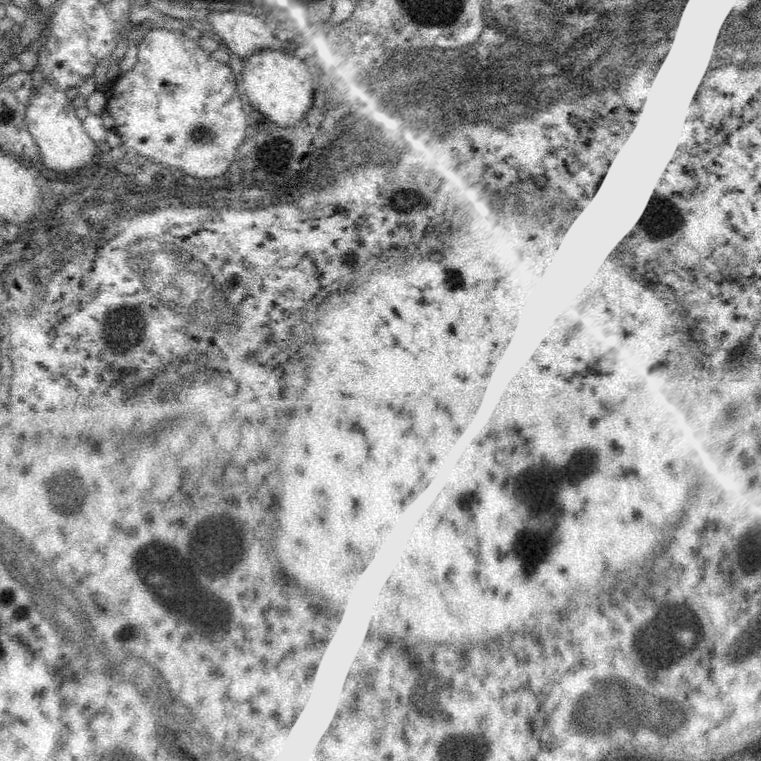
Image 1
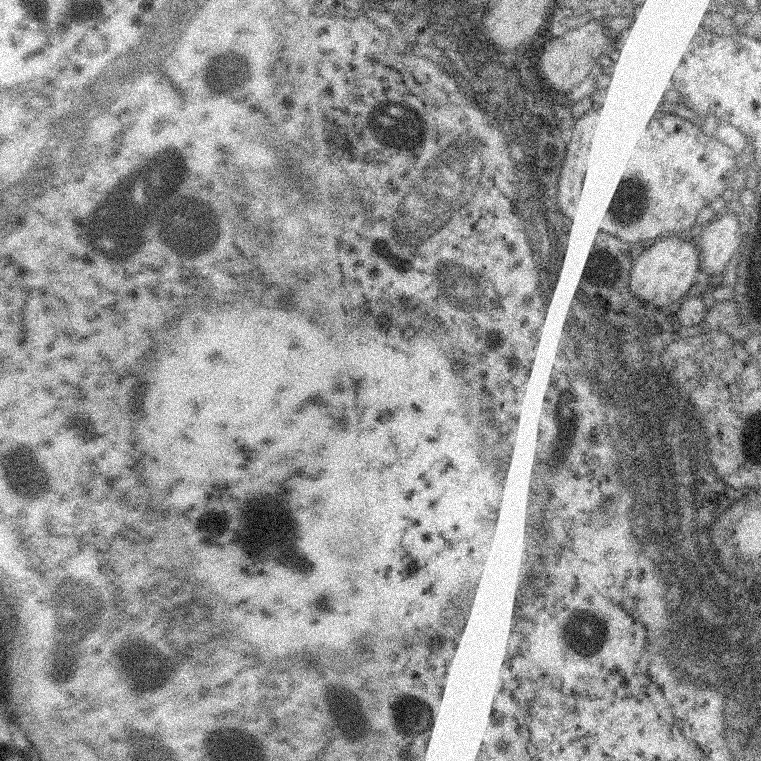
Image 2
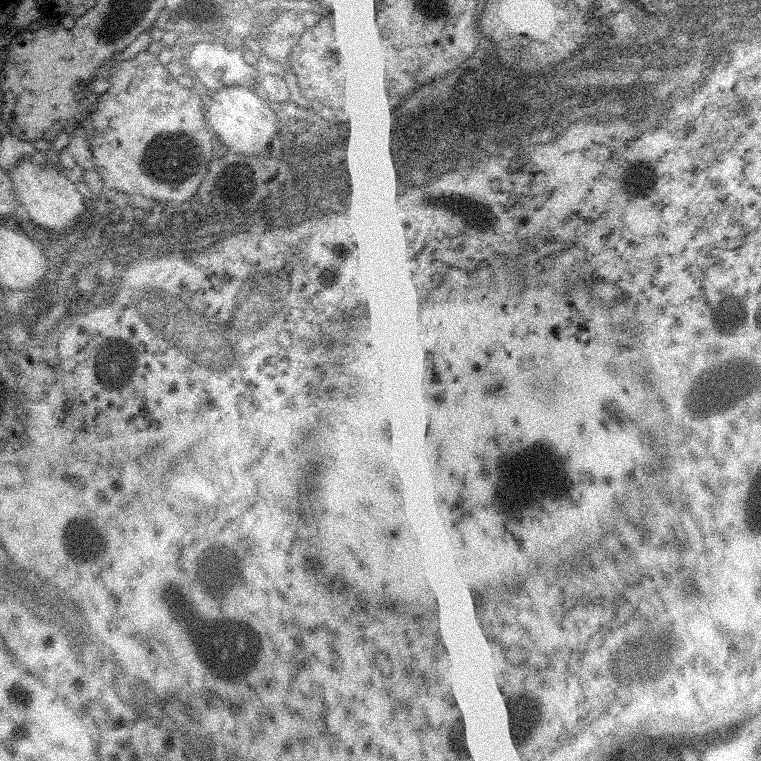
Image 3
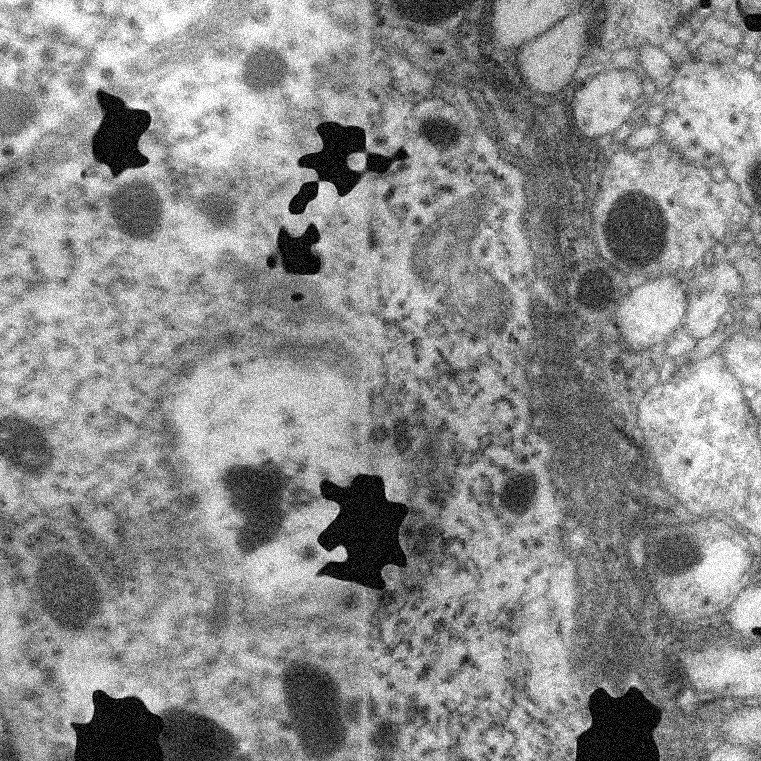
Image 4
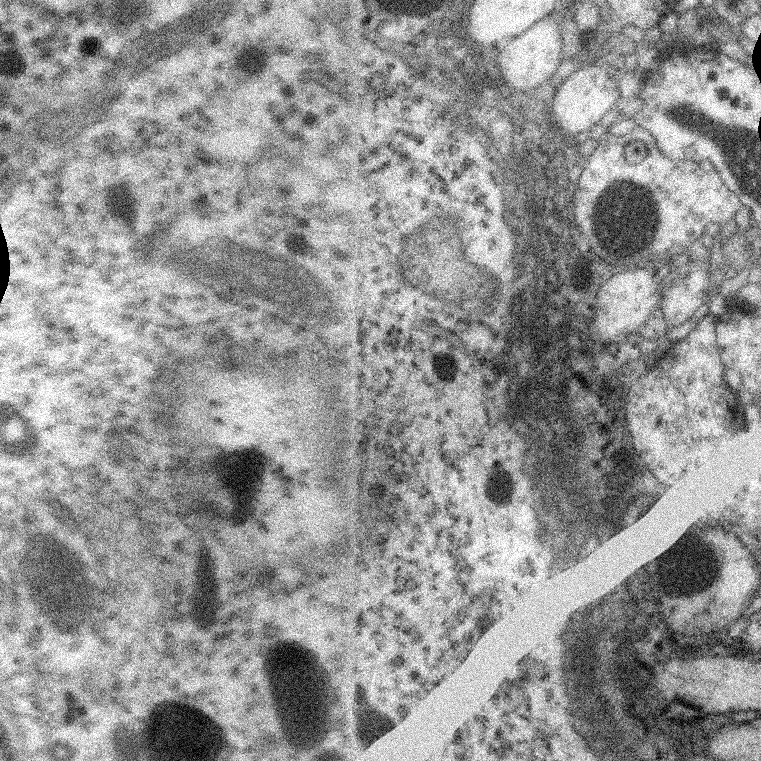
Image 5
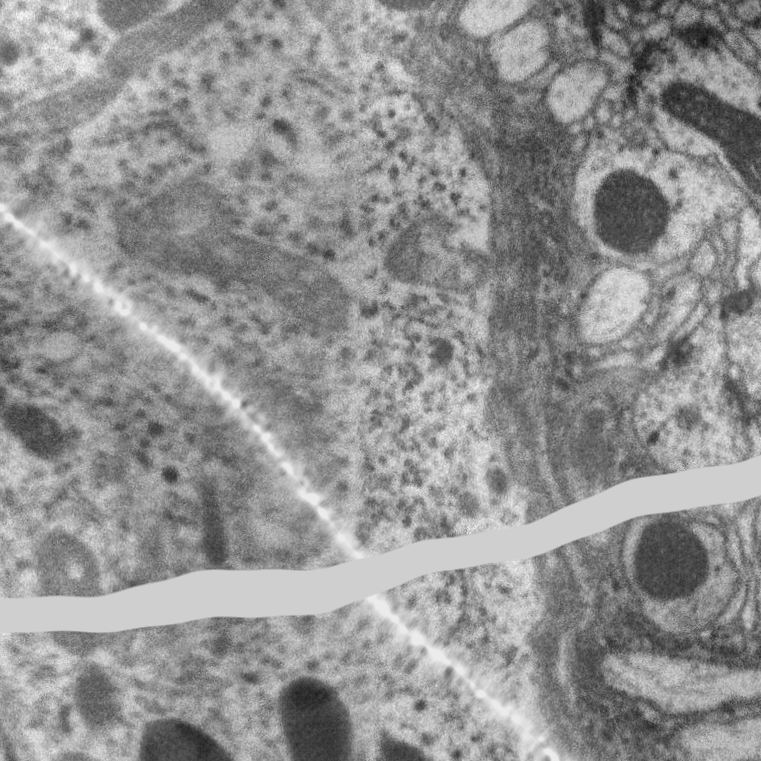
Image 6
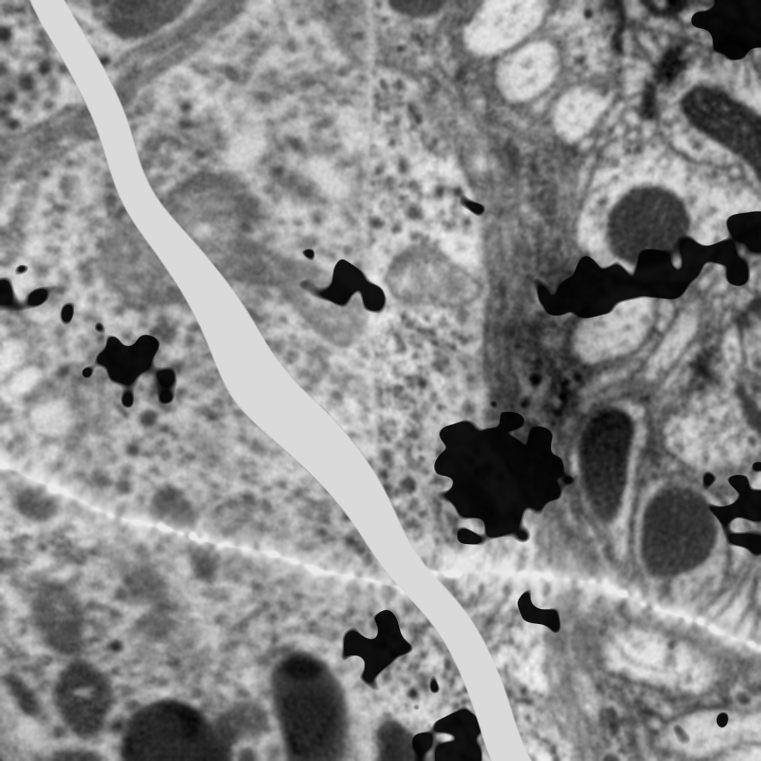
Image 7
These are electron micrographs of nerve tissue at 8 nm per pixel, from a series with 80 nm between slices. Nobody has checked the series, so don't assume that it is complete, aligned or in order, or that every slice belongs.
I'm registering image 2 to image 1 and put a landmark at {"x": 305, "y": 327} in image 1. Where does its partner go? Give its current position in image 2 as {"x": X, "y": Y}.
{"x": 417, "y": 298}

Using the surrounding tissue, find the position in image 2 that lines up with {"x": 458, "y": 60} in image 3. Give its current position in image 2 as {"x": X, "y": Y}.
{"x": 712, "y": 464}

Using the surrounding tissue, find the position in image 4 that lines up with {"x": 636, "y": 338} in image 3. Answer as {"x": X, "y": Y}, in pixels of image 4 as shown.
{"x": 381, "y": 632}

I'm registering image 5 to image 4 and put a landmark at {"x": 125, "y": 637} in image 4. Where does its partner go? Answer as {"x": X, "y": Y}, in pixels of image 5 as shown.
{"x": 119, "y": 630}

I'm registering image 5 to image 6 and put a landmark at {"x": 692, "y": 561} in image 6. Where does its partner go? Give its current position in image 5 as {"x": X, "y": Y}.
{"x": 705, "y": 561}

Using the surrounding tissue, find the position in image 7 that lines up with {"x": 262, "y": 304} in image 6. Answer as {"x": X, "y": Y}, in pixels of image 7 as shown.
{"x": 281, "y": 311}

